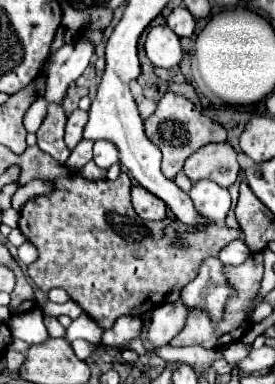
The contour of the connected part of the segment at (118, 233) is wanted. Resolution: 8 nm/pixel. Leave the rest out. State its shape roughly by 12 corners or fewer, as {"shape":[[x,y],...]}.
{"shape":[[17,165],[29,277],[101,329],[153,311],[241,235],[143,221],[127,173]]}

